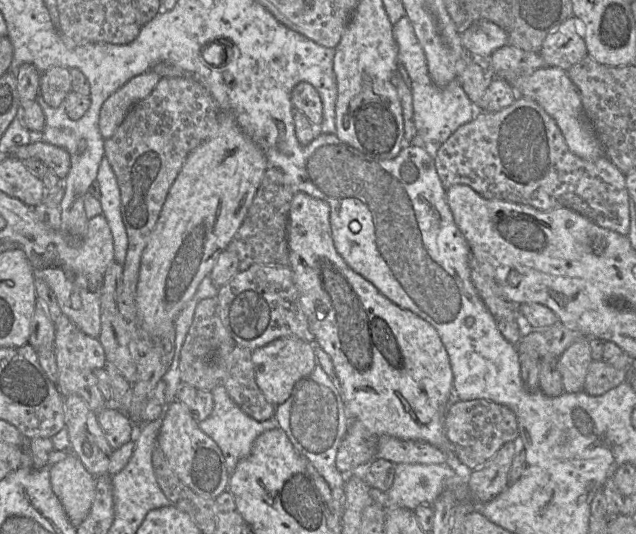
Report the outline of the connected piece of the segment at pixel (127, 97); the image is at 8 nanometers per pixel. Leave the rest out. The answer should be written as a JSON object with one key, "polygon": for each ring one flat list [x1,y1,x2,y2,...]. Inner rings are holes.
{"polygon":[[150,70,137,75,108,97,99,114,99,129,104,139,113,136,129,110,151,94,162,78]]}

